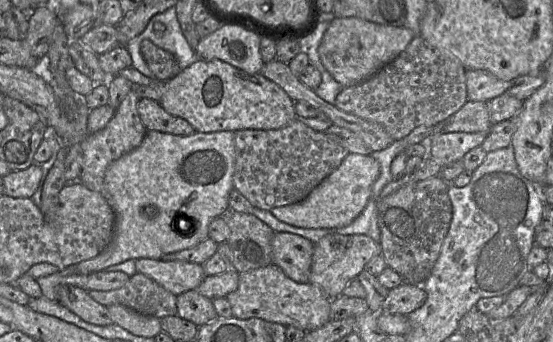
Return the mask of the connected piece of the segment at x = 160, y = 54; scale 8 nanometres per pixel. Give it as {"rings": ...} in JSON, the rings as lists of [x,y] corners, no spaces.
{"rings":[[[144,39],[141,42],[140,51],[145,63],[157,80],[169,80],[181,71],[176,58],[150,40]]]}

